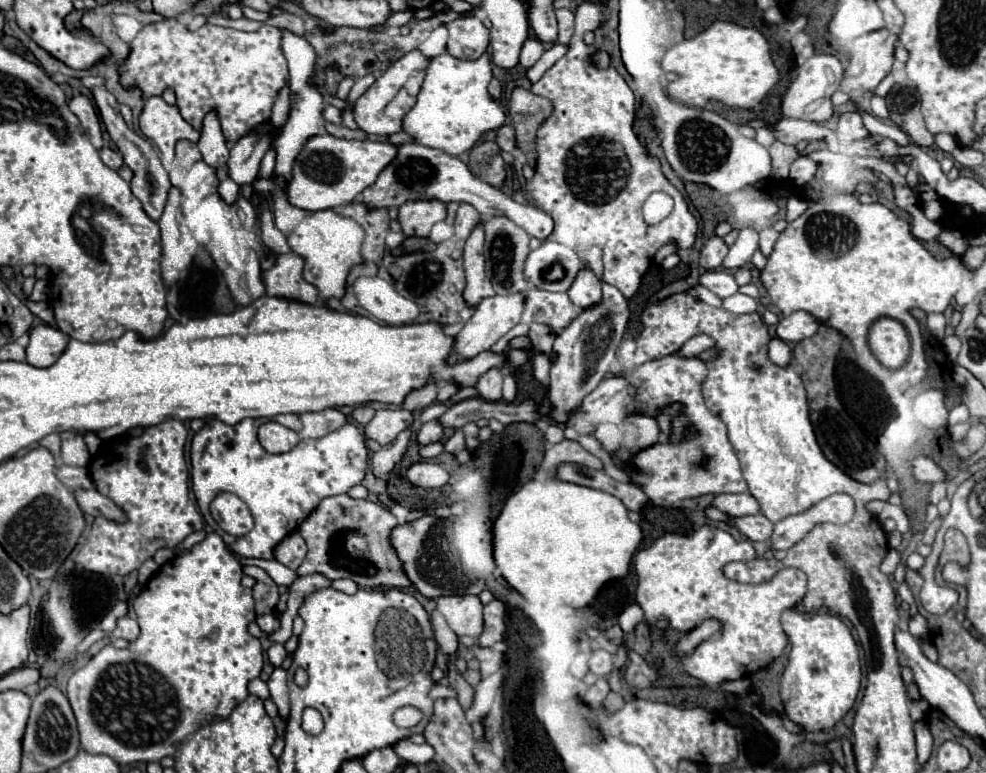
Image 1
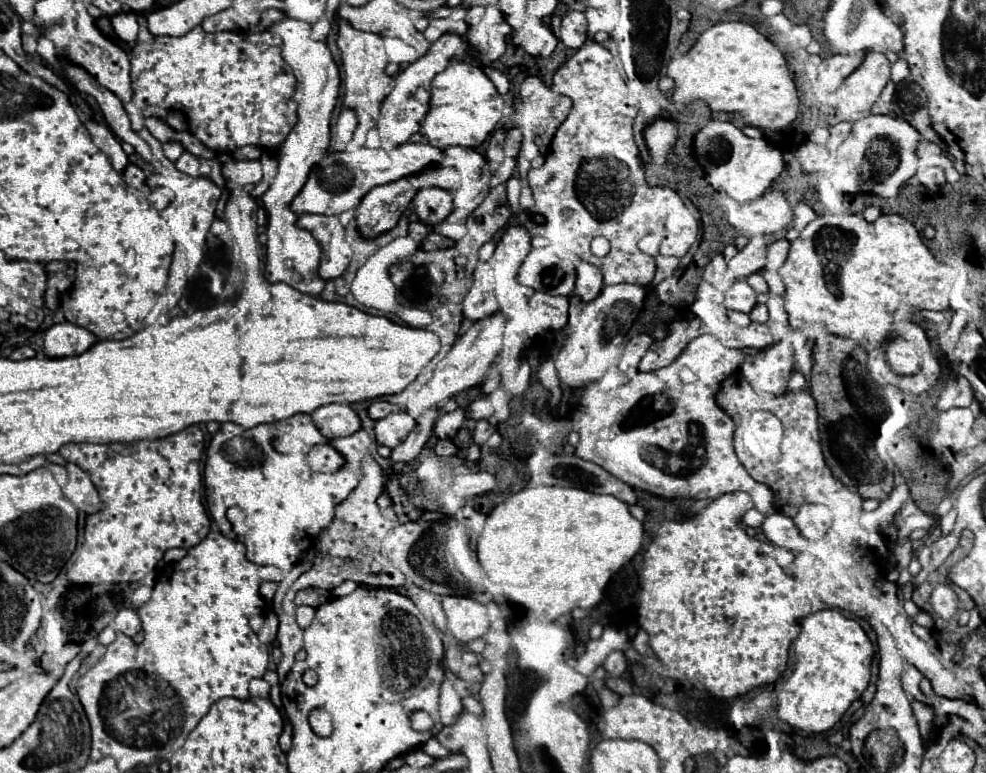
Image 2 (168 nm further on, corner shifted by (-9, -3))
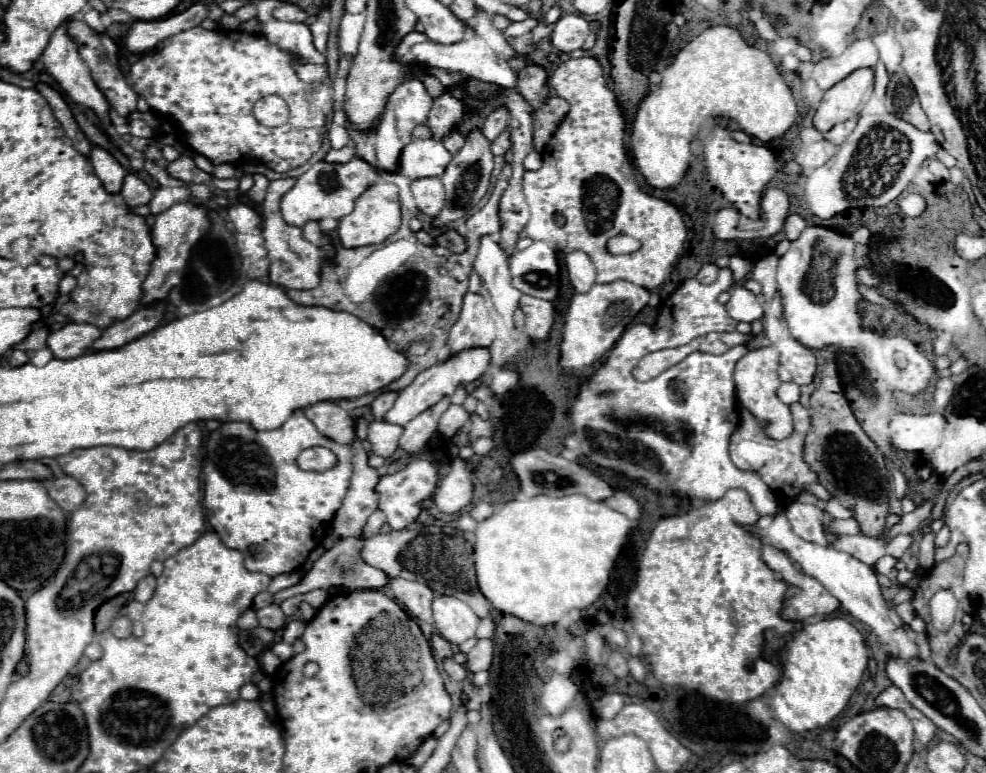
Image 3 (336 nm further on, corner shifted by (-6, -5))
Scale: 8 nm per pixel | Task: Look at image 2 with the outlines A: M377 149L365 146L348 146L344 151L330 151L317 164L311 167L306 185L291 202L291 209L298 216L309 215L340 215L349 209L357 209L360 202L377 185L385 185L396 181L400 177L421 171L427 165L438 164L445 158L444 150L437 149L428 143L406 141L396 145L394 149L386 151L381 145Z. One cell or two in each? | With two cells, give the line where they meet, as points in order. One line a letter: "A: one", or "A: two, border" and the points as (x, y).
A: one

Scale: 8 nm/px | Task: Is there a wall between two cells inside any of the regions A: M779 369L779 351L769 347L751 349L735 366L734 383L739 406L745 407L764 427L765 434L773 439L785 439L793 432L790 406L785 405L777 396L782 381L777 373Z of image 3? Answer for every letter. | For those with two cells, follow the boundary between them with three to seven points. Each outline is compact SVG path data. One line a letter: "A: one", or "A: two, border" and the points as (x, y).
A: one

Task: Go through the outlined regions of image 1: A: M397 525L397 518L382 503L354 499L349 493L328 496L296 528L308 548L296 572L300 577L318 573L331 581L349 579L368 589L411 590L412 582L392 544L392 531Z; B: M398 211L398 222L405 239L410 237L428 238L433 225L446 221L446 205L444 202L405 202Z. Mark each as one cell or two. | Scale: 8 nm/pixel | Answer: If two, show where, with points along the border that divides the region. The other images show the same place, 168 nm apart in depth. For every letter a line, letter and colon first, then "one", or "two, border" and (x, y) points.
A: one
B: one

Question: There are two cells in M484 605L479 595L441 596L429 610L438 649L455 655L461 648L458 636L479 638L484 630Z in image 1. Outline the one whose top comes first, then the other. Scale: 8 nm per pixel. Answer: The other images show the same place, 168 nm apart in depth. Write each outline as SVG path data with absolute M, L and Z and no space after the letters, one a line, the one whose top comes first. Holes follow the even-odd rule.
M479 595L441 596L434 600L434 608L445 617L451 630L459 637L479 638L484 630L484 605Z
M433 607L429 610L429 617L438 649L446 655L455 655L457 650L461 648L461 643L459 642L459 638L457 638L457 634L451 630L445 617L443 617L436 608Z

